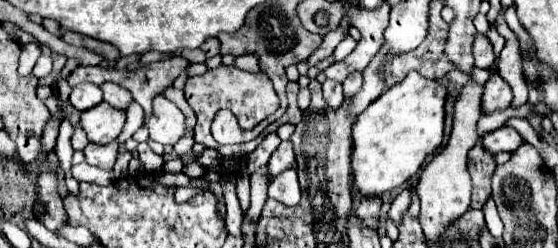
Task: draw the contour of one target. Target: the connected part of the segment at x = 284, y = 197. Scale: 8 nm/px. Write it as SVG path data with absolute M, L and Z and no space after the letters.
M296 170L282 172L282 176L278 174L278 178L272 180L268 186L268 198L274 198L284 206L294 208L300 202L300 184L298 184Z

